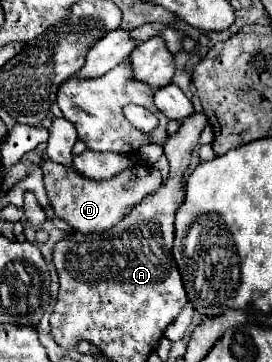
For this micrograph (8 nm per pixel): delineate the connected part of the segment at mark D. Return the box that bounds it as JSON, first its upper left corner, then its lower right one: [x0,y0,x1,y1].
[42,158,162,234]

